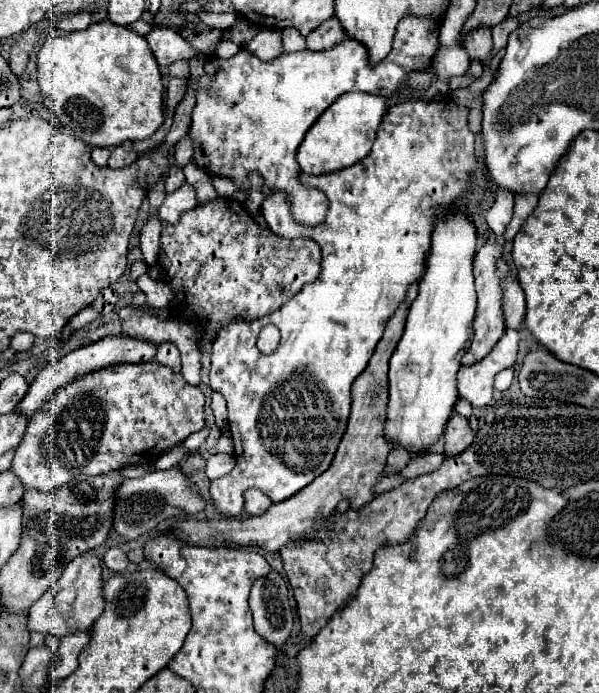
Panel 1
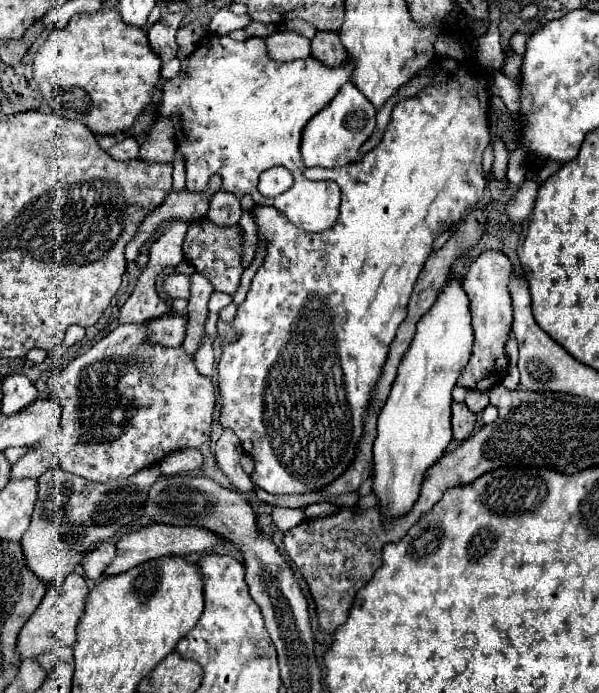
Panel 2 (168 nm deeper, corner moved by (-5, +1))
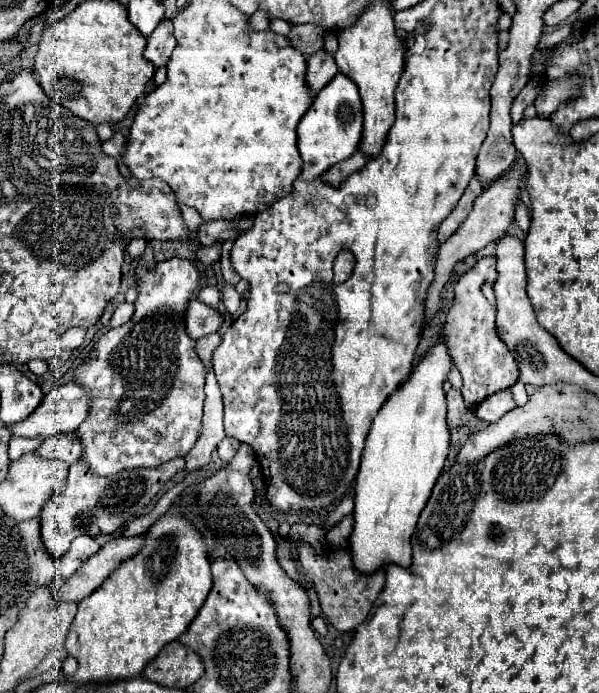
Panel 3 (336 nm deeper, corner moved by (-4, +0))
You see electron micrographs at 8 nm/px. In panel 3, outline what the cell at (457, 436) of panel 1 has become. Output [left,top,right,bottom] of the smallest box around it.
[446,390,476,428]

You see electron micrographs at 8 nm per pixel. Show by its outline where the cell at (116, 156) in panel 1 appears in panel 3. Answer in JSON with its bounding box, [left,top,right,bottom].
[102,132,126,158]

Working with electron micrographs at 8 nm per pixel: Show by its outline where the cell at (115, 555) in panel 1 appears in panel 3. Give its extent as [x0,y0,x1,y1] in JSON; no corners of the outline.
[58,536,100,578]

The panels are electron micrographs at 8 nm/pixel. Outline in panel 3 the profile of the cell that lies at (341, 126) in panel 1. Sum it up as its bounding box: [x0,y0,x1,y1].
[298,72,364,182]

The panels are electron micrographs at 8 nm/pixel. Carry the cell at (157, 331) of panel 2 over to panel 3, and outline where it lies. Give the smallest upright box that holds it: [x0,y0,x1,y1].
[186,298,224,340]

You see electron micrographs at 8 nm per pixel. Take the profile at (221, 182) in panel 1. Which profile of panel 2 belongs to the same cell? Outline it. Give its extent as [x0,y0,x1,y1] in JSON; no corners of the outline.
[125,175,221,263]

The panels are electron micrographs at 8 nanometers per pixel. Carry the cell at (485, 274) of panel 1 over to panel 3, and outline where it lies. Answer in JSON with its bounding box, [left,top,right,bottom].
[442,258,520,410]

